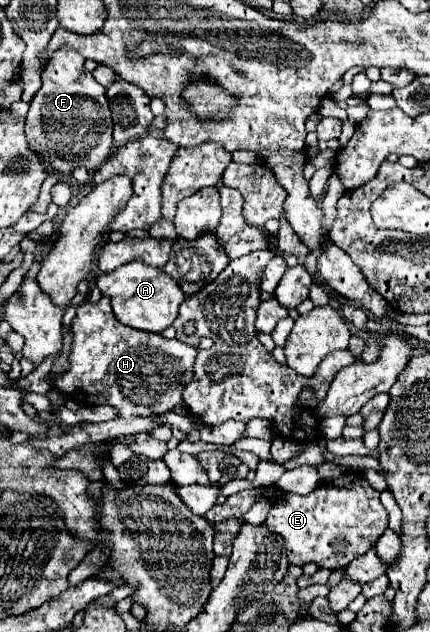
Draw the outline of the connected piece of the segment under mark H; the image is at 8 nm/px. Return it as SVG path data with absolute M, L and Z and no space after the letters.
M102 297L98 303L80 303L76 307L76 317L72 319L70 329L74 341L68 357L68 369L54 379L54 387L68 399L76 401L82 407L110 405L118 409L118 417L162 415L166 411L172 411L176 403L182 403L182 389L188 381L192 381L192 365L198 353L196 347L178 339L166 339L160 333L144 333L118 323L108 297Z

